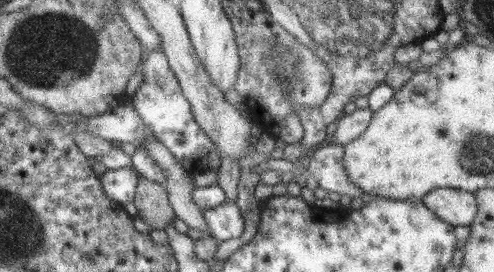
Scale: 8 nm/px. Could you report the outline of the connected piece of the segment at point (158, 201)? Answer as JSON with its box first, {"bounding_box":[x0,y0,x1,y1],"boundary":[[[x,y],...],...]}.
{"bounding_box":[133,176,175,230],"boundary":[[[142,176],[138,177],[133,197],[133,204],[136,209],[135,215],[138,215],[152,230],[164,230],[175,217],[164,188],[159,183],[150,181]]]}

